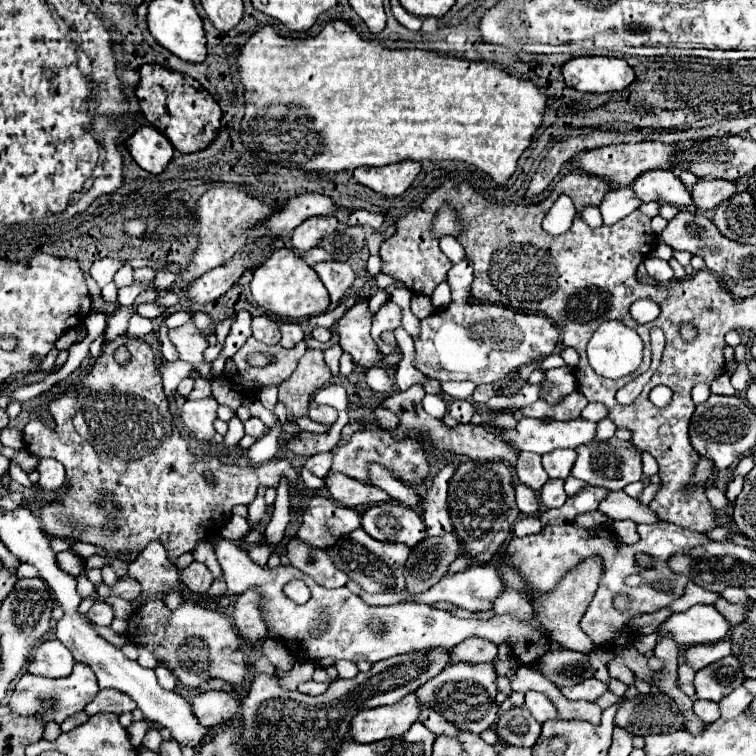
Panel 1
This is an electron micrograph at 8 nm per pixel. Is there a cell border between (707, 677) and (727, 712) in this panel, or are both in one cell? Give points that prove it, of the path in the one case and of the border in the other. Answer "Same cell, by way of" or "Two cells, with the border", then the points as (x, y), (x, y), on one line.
Two cells, with the border (719, 703), (724, 698), (726, 698), (728, 694), (731, 694), (734, 690), (737, 690), (743, 684)

